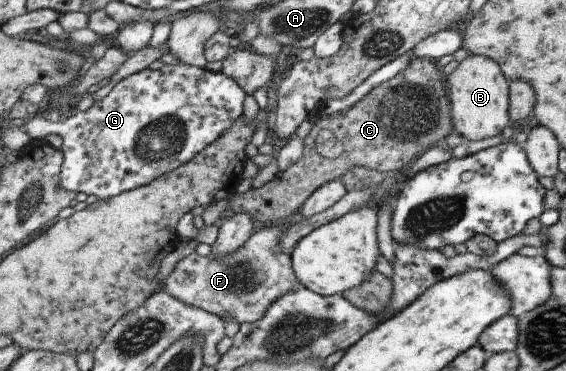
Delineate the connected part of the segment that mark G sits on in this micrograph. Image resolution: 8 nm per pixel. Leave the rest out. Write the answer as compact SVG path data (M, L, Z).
M185 63L178 65L163 65L160 69L152 70L151 68L141 69L140 71L125 77L119 81L111 90L111 92L92 105L86 112L78 112L65 120L58 122L51 122L45 117L45 113L39 114L28 120L25 124L24 131L30 136L30 138L45 138L47 134L58 134L62 138L62 150L64 151L64 162L61 171L61 186L68 191L84 192L87 195L93 194L99 200L108 201L110 198L116 197L125 191L130 191L140 186L147 186L150 182L153 182L156 178L163 176L164 174L171 173L175 169L179 169L181 165L195 158L202 150L208 148L215 141L219 141L220 137L223 137L229 129L233 128L243 116L243 110L245 110L245 98L247 93L244 87L242 87L234 78L227 76L222 71L212 72L205 67L196 67Z

